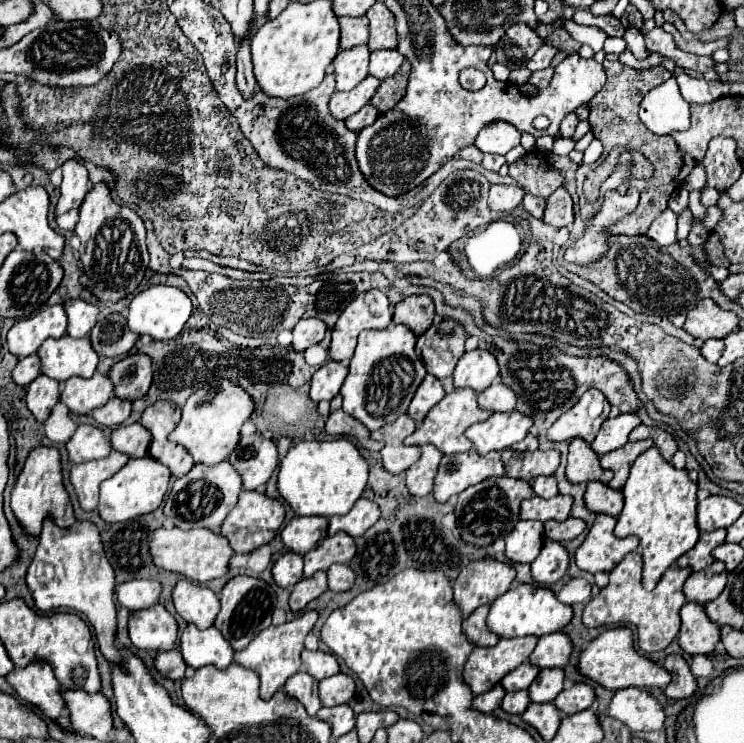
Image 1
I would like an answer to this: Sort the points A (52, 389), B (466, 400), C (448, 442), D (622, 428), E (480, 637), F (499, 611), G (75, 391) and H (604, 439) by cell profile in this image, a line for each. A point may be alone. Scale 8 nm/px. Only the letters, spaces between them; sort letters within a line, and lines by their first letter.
A
B C
D H
E
F
G

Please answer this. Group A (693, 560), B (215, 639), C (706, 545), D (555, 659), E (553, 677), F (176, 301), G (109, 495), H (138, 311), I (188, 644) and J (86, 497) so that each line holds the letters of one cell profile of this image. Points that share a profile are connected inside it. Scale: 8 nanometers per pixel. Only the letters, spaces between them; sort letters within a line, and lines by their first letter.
A C
B I
D
E
F H
G
J

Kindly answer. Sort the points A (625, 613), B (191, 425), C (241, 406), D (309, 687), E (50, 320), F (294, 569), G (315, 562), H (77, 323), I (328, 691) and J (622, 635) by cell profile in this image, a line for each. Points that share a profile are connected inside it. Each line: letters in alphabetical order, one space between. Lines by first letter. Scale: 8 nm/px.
A
B C
D
E
F
G
H
I
J

